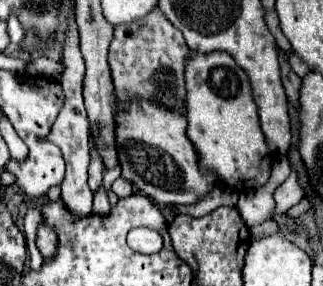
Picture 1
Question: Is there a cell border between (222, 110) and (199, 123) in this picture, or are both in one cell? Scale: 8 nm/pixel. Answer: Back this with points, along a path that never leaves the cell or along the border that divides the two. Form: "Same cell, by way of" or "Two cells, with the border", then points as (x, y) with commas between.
Same cell, by way of (224, 120)

